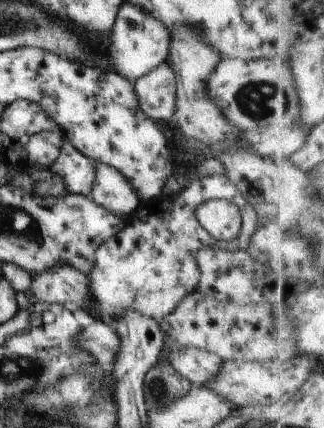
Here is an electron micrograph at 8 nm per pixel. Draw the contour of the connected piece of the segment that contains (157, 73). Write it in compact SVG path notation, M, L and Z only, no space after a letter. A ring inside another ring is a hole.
M167 61L138 77L133 87L140 110L154 122L169 121L176 104L175 84L174 71Z

